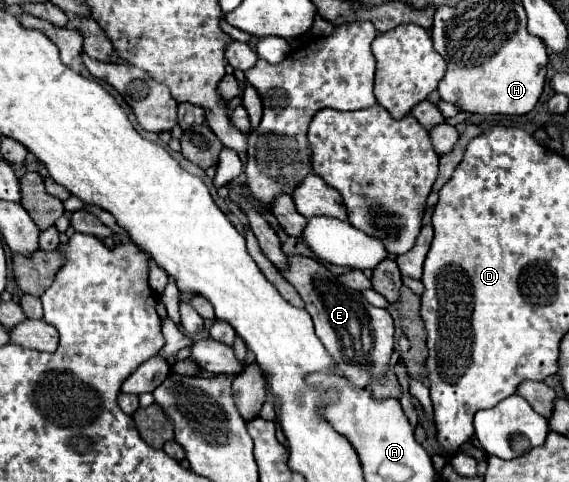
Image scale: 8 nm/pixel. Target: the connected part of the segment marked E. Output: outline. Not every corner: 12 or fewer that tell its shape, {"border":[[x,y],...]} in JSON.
{"border":[[316,259],[280,273],[356,387],[386,373],[394,321]]}

